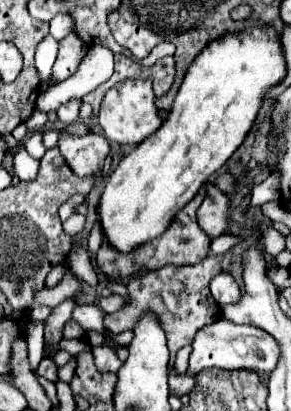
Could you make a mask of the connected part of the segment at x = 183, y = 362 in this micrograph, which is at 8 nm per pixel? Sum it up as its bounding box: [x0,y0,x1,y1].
[175,345,192,374]

